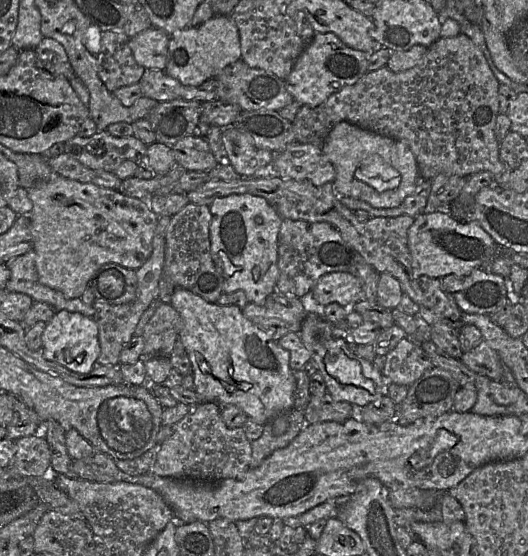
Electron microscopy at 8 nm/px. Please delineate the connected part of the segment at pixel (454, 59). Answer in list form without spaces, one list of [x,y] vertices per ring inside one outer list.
[[[460,33],[457,36],[442,38],[440,37],[428,49],[424,58],[419,64],[413,68],[403,72],[393,72],[387,67],[375,71],[367,71],[356,83],[342,88],[339,92],[331,95],[325,102],[316,108],[307,105],[302,105],[298,111],[293,127],[296,135],[296,141],[299,143],[313,144],[321,147],[333,128],[340,122],[349,122],[362,129],[387,136],[396,140],[400,140],[407,144],[415,155],[419,167],[420,174],[427,181],[432,180],[439,174],[457,175],[468,177],[479,171],[491,172],[494,176],[496,183],[505,183],[510,175],[511,169],[501,160],[499,155],[500,142],[498,141],[495,133],[496,119],[499,112],[499,85],[500,82],[491,71],[485,56],[476,44],[465,34]]]

